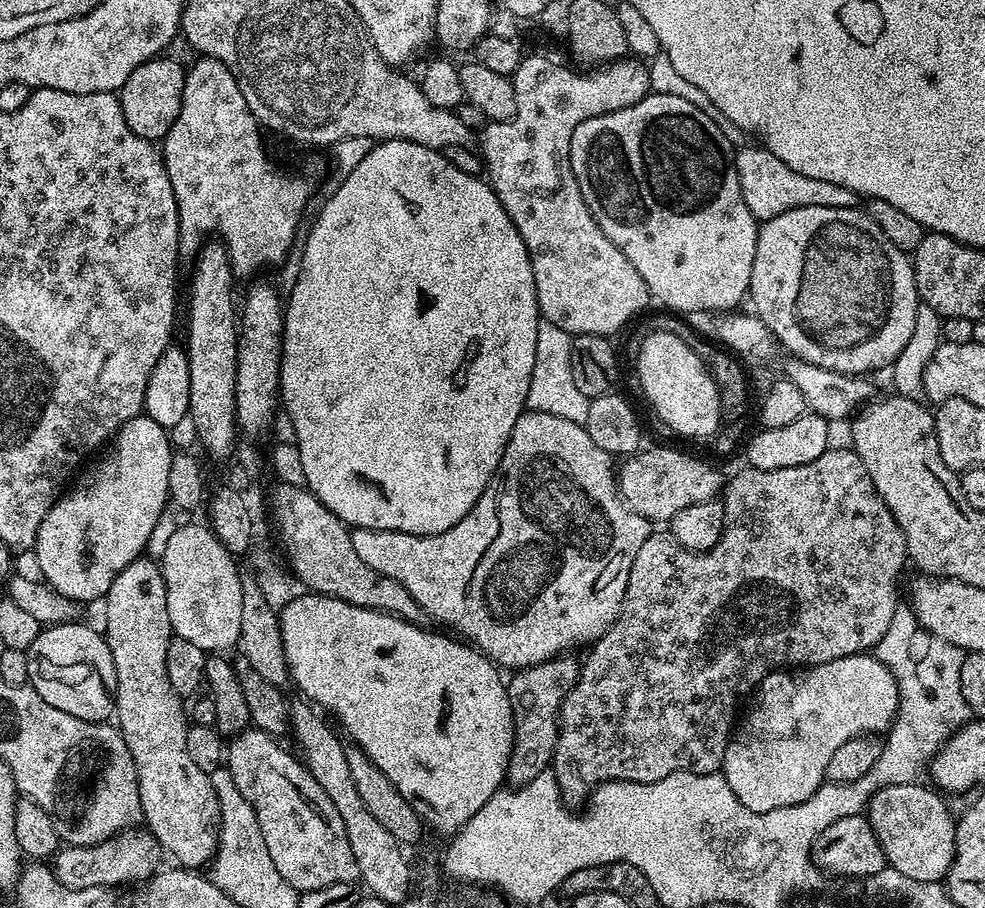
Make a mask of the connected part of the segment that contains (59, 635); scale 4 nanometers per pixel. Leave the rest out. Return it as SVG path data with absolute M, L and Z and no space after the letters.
M80 623L53 624L40 631L27 650L28 678L33 690L60 712L74 714L79 720L104 722L114 712L114 658L103 635Z

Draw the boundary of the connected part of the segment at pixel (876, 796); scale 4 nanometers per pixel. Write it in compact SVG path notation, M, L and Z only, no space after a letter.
M923 783L895 784L879 788L872 793L868 801L866 815L878 842L882 846L884 856L888 859L888 867L906 874L919 882L943 881L947 877L950 866L956 857L956 822L957 817L952 816L948 804L943 795L935 787L923 788Z

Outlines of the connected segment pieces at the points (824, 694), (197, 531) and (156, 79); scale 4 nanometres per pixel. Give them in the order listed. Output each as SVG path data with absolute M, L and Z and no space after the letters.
M872 654L771 672L755 689L755 696L756 705L752 712L745 716L743 713L734 735L729 739L722 765L722 775L730 790L734 790L738 802L751 812L778 810L782 806L806 802L806 798L810 798L810 794L825 783L826 762L830 762L834 750L855 736L887 733L896 718L896 709L900 707L896 679L886 665Z
M181 523L167 543L165 556L158 563L166 582L166 610L170 610L170 626L175 635L186 638L186 642L194 642L194 646L202 646L209 654L220 654L237 643L242 630L242 582L240 568L235 564L233 553L227 552L218 542L211 527L207 523Z
M159 56L152 57L130 74L118 95L123 117L126 118L126 124L134 134L153 142L163 139L181 110L185 71L185 67L172 57Z

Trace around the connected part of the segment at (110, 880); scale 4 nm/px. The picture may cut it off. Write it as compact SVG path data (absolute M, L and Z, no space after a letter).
M132 830L103 840L101 844L61 847L54 857L54 871L58 882L70 890L82 890L90 886L115 889L116 884L147 881L161 867L160 856L162 857L160 843L151 832Z

